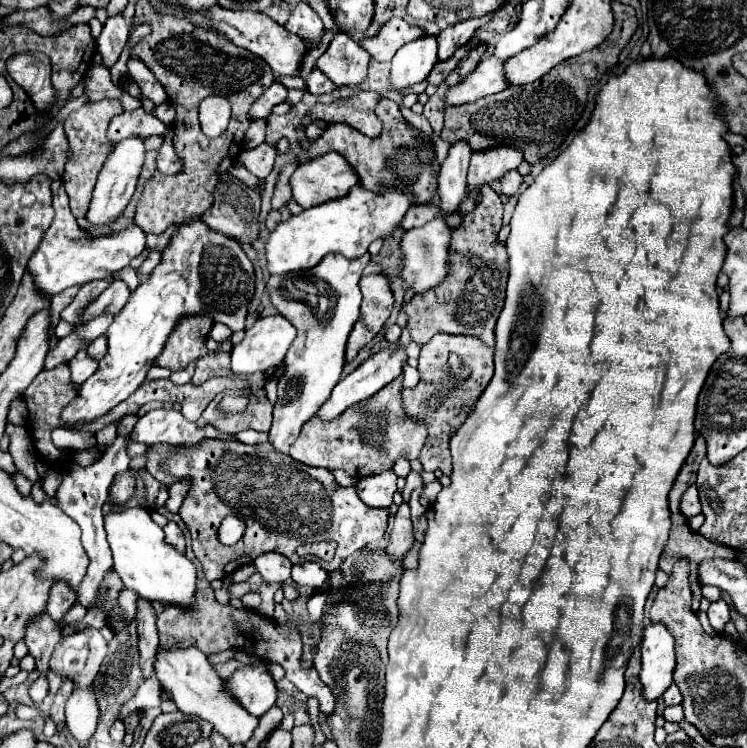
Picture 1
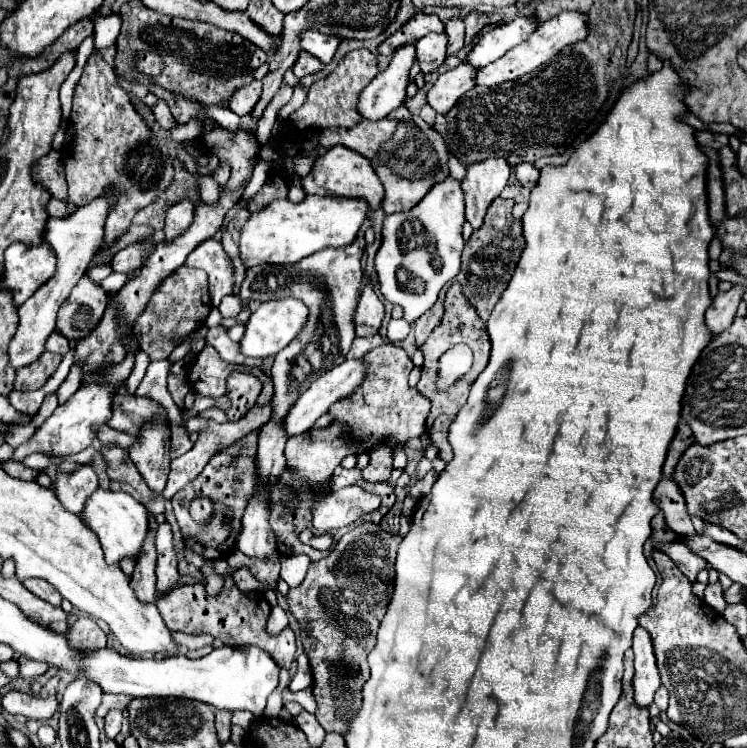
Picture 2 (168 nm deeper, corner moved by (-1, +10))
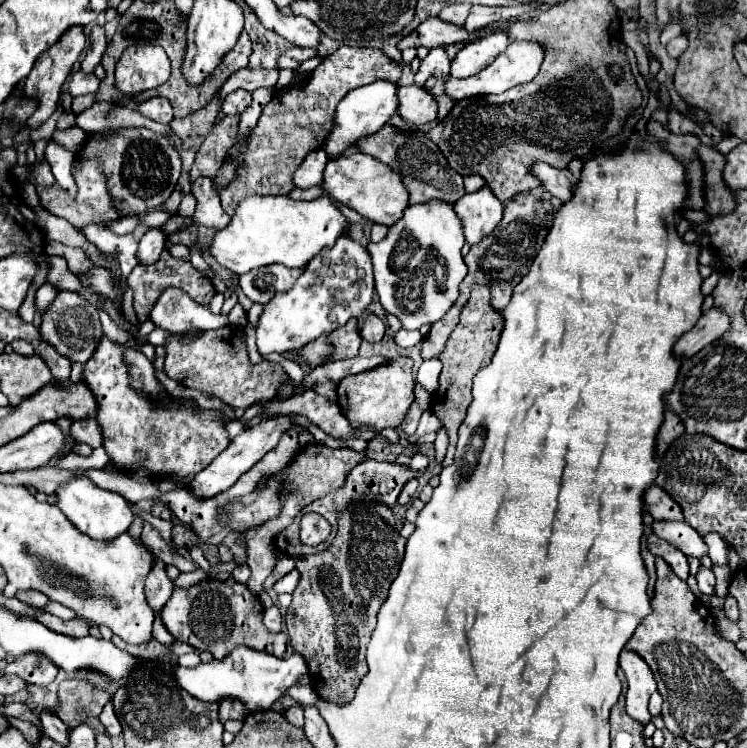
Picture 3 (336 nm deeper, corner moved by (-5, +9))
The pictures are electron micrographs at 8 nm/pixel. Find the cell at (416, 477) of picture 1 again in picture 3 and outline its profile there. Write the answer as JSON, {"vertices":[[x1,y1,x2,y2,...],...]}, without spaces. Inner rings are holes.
{"vertices":[[412,478,412,480,408,480,406,482,406,486,402,488,402,494,400,494,400,500,398,500,398,504,408,504,410,500,412,500,412,496,416,494,416,488,418,488,418,482]]}

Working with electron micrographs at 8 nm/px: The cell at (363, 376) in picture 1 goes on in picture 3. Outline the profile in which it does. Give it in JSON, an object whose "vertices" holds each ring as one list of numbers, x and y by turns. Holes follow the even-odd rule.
{"vertices":[[282,414,282,416,274,416,274,418,262,420,250,428,246,428,242,434,238,434,230,442,230,448,226,448,222,454,218,454,218,458,214,458,214,462,210,462,210,466,206,466,206,470,202,470,194,476,194,480,190,482,190,490,198,498,210,498,214,494,228,490,244,472,248,472,258,460,262,460,262,456,266,452,270,452,292,426,294,426,294,420,288,414]]}

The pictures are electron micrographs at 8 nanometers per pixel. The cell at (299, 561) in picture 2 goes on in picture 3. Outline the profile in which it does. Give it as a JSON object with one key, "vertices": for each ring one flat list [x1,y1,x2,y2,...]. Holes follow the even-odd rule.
{"vertices":[[292,570,292,572,288,572,286,576,282,576,282,578,274,584,274,590,276,590,278,594,282,594,282,592,292,594,292,592,296,590,298,582,300,582,300,572,298,572,298,570]]}

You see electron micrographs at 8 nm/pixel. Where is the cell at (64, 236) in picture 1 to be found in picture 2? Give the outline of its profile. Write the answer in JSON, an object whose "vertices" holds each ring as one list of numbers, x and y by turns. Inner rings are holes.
{"vertices":[[48,241,32,247,14,243,4,253,4,277,2,289,12,293,12,301,20,307,42,283,46,283,56,271,56,255]]}

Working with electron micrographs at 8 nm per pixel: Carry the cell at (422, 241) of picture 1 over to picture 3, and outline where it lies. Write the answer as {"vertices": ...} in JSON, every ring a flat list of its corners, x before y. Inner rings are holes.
{"vertices":[[432,198,424,204,414,204,404,210,404,216,388,228,388,234,382,242,368,244,368,252,372,256,374,266,374,288,378,292,380,304,394,316,400,318,402,328,418,330,422,324,432,324,440,320,454,300,458,298,458,284,466,276,466,264,462,258,464,246,464,228,458,218,454,204,444,202,440,198]]}

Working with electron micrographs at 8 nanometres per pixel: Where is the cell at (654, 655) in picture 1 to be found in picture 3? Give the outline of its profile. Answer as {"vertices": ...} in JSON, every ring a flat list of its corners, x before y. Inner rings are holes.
{"vertices":[[624,648,620,652,620,668,626,674,628,680,628,692,626,692,626,712,642,722,648,724,652,714,648,712,648,698,652,692,656,692,656,680,642,656,638,656,634,650]]}

